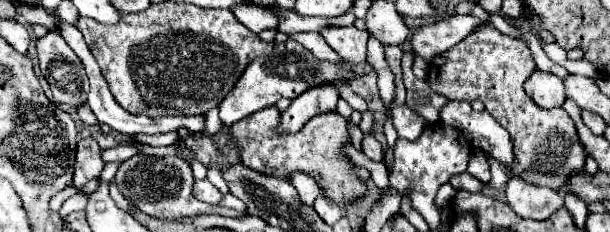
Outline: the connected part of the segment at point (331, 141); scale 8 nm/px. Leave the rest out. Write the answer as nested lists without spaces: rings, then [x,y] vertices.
[[[269,106],[269,110],[251,114],[249,118],[231,126],[231,146],[239,150],[241,164],[257,170],[259,174],[289,180],[289,174],[297,170],[305,172],[307,176],[315,178],[321,194],[337,202],[339,208],[347,210],[351,202],[367,194],[367,184],[357,174],[357,166],[349,156],[345,156],[345,148],[351,146],[349,122],[349,118],[331,110],[319,114],[317,118],[311,118],[297,134],[283,134],[279,132],[281,112],[277,106]]]

